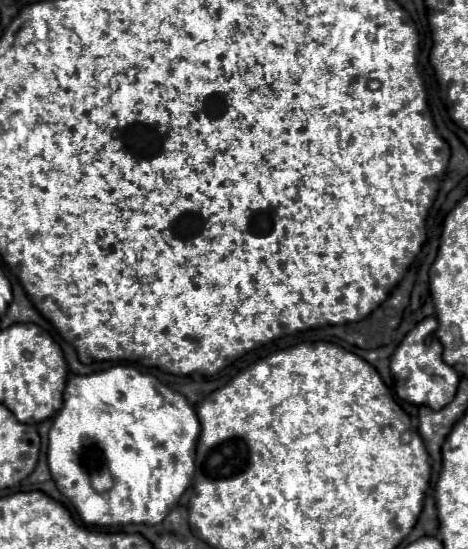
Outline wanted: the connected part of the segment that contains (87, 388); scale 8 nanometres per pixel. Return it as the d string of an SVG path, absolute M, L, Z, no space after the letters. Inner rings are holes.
M114 365L100 373L68 379L64 407L56 413L50 427L48 467L56 487L72 501L84 523L100 527L126 523L156 525L172 511L192 481L198 435L200 421L184 395L162 385L150 373L140 373L130 365ZM100 469L108 469L114 479L112 489L104 493L98 493L90 483L90 477Z

